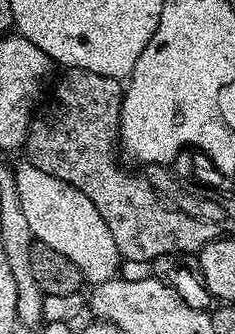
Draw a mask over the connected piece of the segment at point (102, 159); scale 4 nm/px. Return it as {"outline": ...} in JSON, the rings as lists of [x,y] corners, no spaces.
{"outline":[[[71,67],[61,73],[44,106],[30,123],[25,158],[44,173],[74,186],[96,205],[123,260],[149,264],[161,255],[190,257],[211,243],[219,234],[219,224],[200,221],[177,211],[154,192],[141,174],[129,175],[124,168],[118,167],[116,144],[123,84],[88,69]]]}

